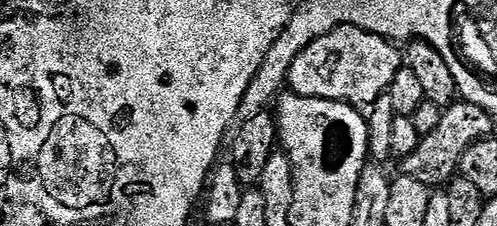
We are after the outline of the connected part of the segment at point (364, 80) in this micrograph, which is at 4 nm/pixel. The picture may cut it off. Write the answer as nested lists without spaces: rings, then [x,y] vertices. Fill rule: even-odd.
[[[339,25],[326,35],[312,40],[290,63],[286,78],[287,88],[303,97],[341,101],[357,107],[371,107],[373,103],[381,100],[387,94],[390,83],[394,83],[394,75],[398,75],[398,71],[402,67],[402,53],[401,50],[399,53],[396,49],[399,48],[386,37],[379,37],[353,25]]]

